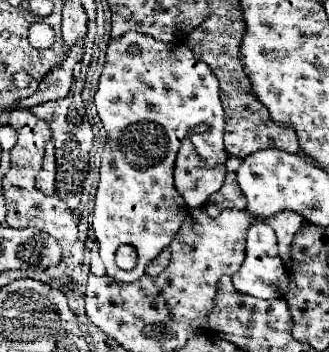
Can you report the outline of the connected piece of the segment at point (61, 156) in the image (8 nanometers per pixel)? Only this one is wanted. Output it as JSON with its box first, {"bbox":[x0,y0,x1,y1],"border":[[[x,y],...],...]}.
{"bbox":[32,82,105,208],"border":[[[74,82],[70,94],[66,98],[44,102],[32,108],[32,114],[50,124],[52,138],[56,144],[56,194],[66,200],[68,208],[74,208],[74,194],[90,188],[90,174],[100,168],[100,154],[105,144],[102,144],[102,122],[96,114],[94,106],[94,86],[88,82]]]}

